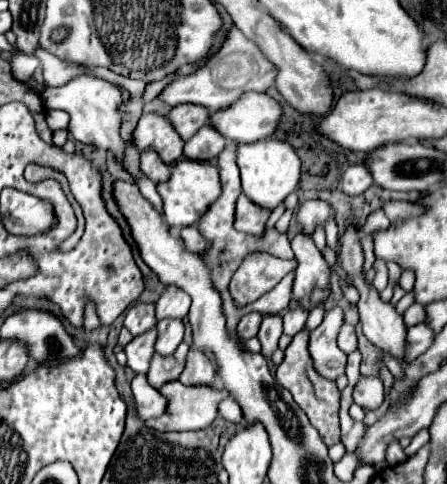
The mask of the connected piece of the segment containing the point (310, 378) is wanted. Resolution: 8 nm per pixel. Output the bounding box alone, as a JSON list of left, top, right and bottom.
[277,328,339,446]

